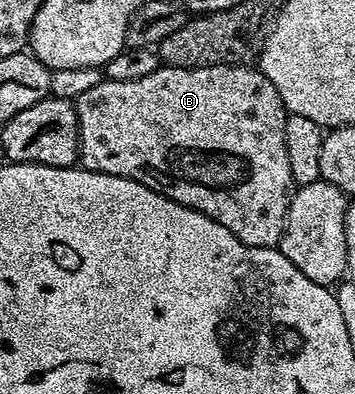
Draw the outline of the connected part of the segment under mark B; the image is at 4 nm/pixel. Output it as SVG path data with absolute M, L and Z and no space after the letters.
M249 64L225 66L196 66L195 68L179 68L178 66L162 65L160 69L151 72L141 79L127 80L126 82L112 82L102 80L95 84L95 88L87 88L83 96L75 100L79 132L81 133L80 161L88 169L96 170L98 174L110 174L120 178L130 178L147 188L157 191L172 202L181 206L190 206L206 214L211 220L223 224L227 232L231 232L243 244L248 246L276 247L283 236L283 224L287 216L287 208L293 199L295 183L291 176L291 164L287 160L287 144L285 143L285 120L287 111L279 92L275 92L275 84L267 80L267 76L260 69L253 70Z

